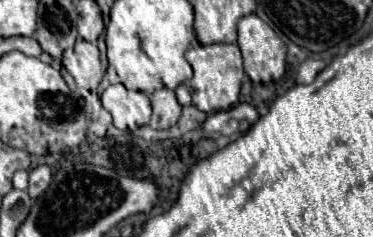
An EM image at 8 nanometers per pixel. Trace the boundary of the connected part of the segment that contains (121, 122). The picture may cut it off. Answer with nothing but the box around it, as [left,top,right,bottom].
[100,84,148,130]

